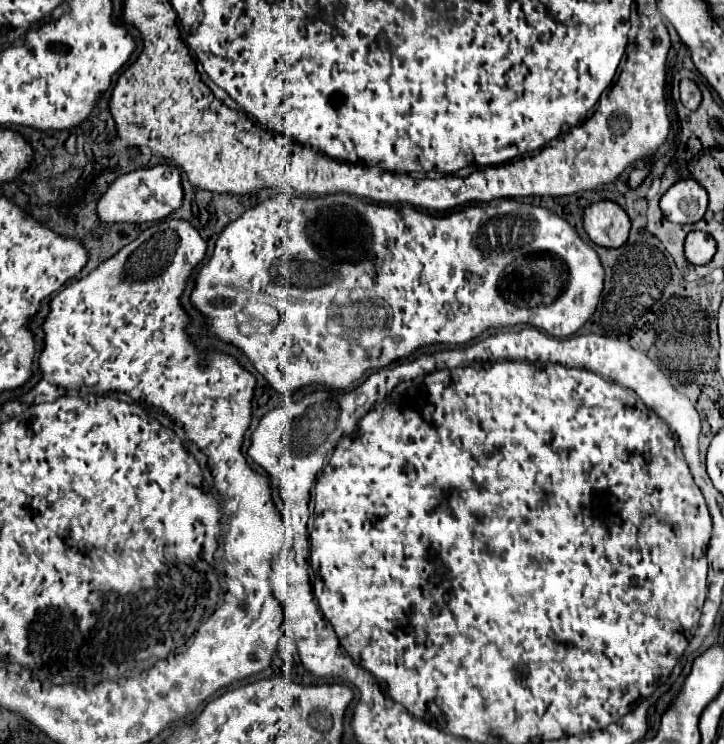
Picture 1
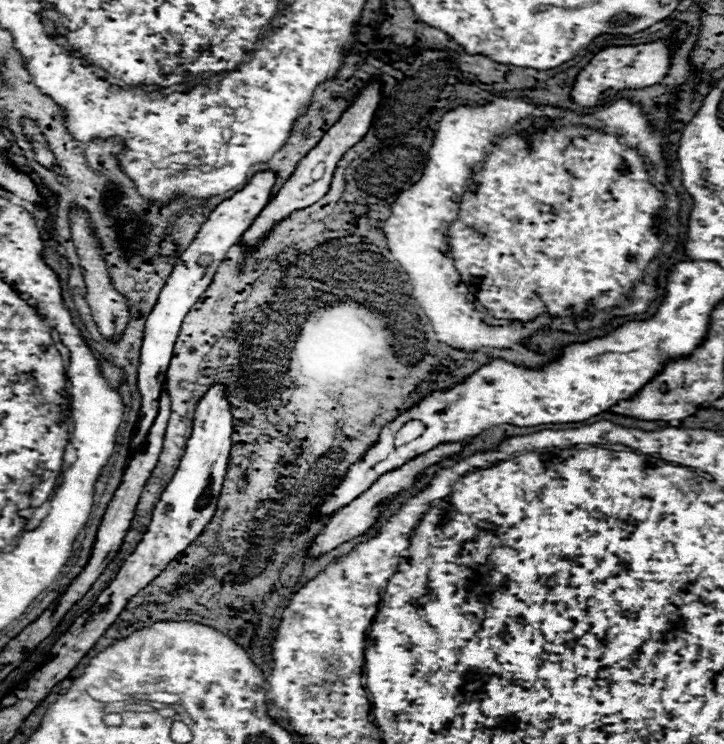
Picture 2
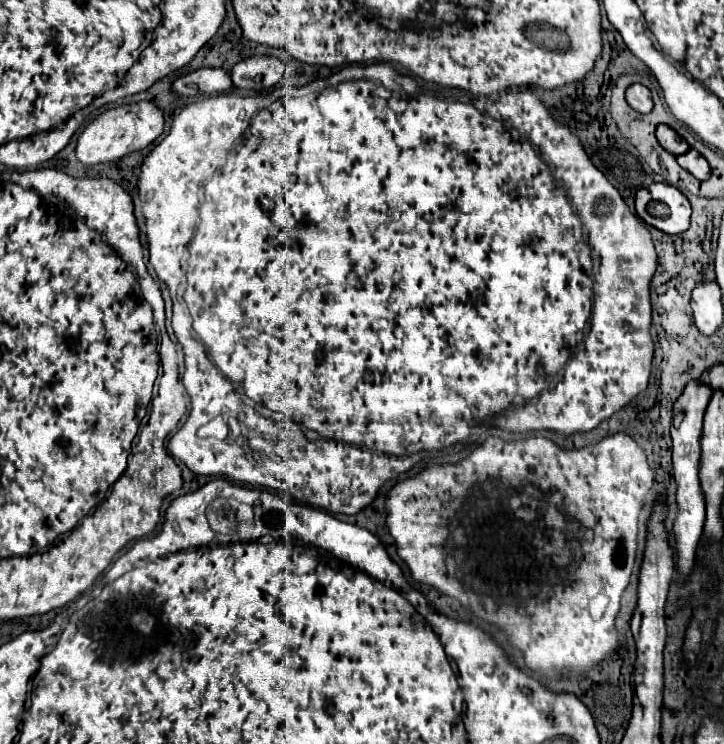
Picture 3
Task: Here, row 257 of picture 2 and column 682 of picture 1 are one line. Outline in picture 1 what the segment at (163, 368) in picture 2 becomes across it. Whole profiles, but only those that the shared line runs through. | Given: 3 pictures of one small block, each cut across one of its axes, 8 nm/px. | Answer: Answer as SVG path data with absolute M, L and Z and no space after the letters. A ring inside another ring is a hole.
M692 180L676 182L660 200L660 210L674 224L698 222L708 206L706 190Z

